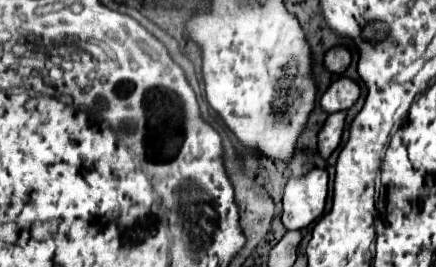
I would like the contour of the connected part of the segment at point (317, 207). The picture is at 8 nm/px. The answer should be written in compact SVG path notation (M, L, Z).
M312 168L304 176L292 176L284 188L282 224L300 230L324 214L328 196L328 172Z

